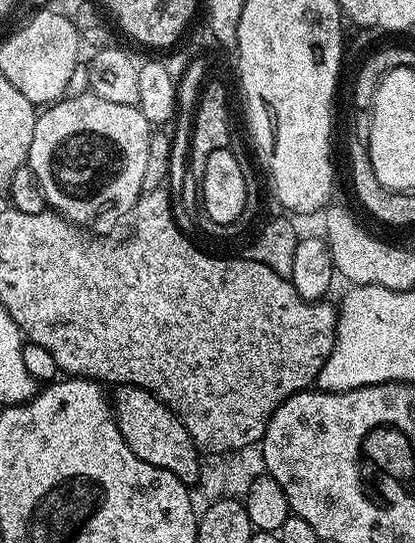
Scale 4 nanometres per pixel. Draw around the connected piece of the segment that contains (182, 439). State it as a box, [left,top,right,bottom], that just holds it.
[114,386,201,482]

